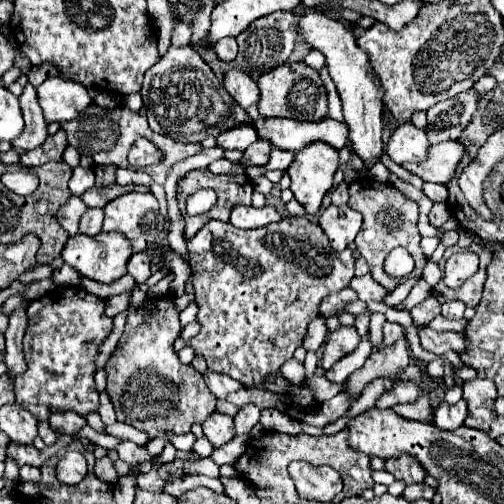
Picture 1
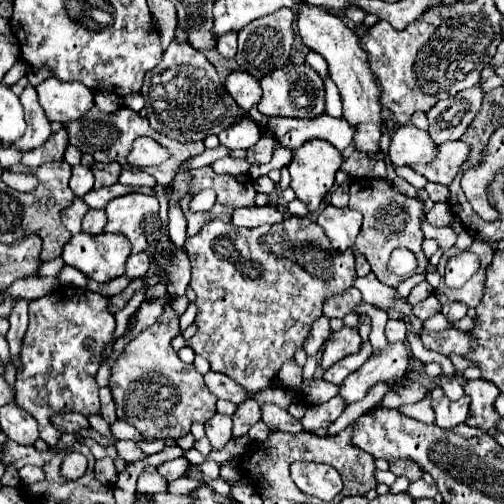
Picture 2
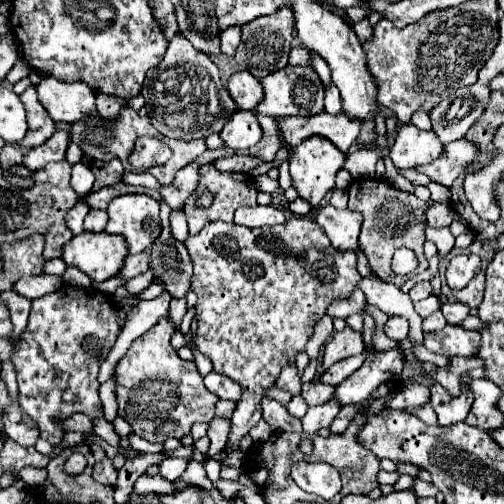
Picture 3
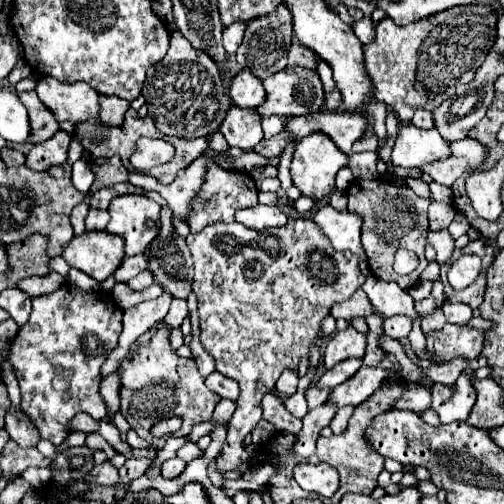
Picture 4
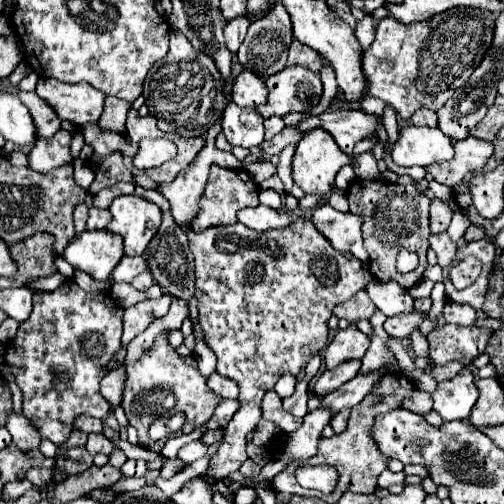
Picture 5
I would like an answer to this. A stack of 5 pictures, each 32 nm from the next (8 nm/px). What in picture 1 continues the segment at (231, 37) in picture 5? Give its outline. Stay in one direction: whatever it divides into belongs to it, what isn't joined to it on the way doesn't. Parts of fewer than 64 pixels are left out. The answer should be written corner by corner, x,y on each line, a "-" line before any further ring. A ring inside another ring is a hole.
224,38
220,40
220,44
214,46
214,52
216,56
222,60
222,62
232,62
236,58
236,52
238,52
238,44
234,38

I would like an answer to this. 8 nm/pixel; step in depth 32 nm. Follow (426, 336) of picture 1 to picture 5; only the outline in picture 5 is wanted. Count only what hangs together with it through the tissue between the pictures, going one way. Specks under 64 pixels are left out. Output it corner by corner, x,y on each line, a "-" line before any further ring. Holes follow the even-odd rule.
444,324
442,328
436,328
426,336
430,358
436,366
452,360
460,360
464,366
472,366
472,360
484,352
490,334
492,330
486,328

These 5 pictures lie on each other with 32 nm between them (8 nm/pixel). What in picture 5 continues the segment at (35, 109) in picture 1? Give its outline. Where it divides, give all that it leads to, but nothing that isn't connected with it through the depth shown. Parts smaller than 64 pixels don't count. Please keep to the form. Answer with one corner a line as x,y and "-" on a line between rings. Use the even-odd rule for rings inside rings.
18,92
18,96
32,114
38,138
50,138
60,130
60,120
58,120
56,112
44,100
40,100
40,96
36,96
36,92

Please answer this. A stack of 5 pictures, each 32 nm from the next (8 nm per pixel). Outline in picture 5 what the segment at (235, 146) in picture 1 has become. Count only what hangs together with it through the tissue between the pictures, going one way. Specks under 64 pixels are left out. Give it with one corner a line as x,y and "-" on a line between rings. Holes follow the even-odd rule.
230,102
222,118
222,132
232,146
254,148
264,140
262,122
264,118
256,108
240,108

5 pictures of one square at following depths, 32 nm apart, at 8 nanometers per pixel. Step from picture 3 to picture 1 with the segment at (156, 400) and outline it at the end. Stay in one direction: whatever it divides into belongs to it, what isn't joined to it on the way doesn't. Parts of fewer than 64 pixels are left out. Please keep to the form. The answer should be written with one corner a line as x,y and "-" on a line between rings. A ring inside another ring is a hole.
172,296
144,298
138,308
128,306
124,334
106,362
106,392
114,404
116,420
146,432
150,438
166,432
186,434
192,424
202,424
216,410
216,396
208,392
204,378
192,364
182,364
174,342
180,336
178,310
-
144,308
156,308
154,316
146,316

